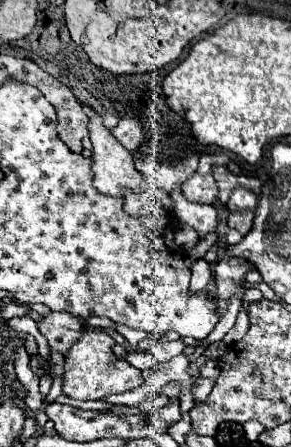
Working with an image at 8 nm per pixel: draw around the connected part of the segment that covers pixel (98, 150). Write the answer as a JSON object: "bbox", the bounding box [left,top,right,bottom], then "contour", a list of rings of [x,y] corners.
{"bbox":[90,115,144,197],"contour":[[[90,115],[90,141],[94,145],[92,149],[92,171],[94,171],[94,187],[102,195],[114,195],[114,197],[126,197],[128,193],[140,193],[144,177],[140,171],[136,171],[130,151],[126,151],[108,129],[104,129],[100,115]]]}

